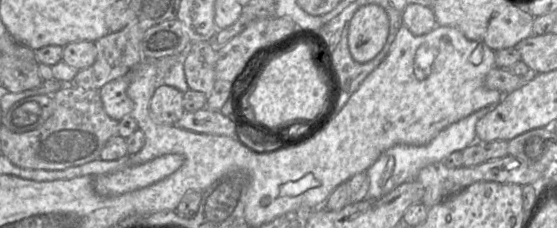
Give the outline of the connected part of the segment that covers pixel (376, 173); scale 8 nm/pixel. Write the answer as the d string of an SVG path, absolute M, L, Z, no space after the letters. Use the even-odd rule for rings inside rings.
M499 102L492 103L467 117L452 123L441 130L429 143L420 146L396 145L384 151L376 162L366 171L369 178L369 190L365 199L377 200L391 192L399 185L415 180L420 170L427 165L442 162L452 152L462 151L474 143L475 125L484 115L494 110Z

